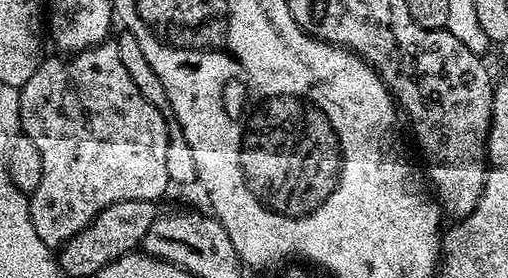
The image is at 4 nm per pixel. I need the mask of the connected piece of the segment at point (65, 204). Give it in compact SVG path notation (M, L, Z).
M117 42L97 43L94 47L89 47L87 51L71 54L67 59L70 59L67 63L61 63L58 59L43 58L39 62L36 73L32 73L32 77L28 77L28 81L18 92L20 101L18 122L21 134L27 135L36 145L36 149L40 149L40 161L44 161L44 177L40 177L40 185L36 185L36 189L29 192L28 195L32 229L36 229L36 237L40 237L40 241L44 241L44 245L48 245L52 249L61 248L62 244L70 240L72 236L84 230L101 211L108 209L108 205L133 199L158 201L161 200L160 197L165 193L166 187L171 186L168 177L166 119L160 113L160 109L156 109L156 105L152 105L152 101L148 101L148 97L144 97L144 93L140 93L140 89L136 89L136 81L132 81L132 77L128 75L128 69L124 67L124 61L120 61L120 49Z

